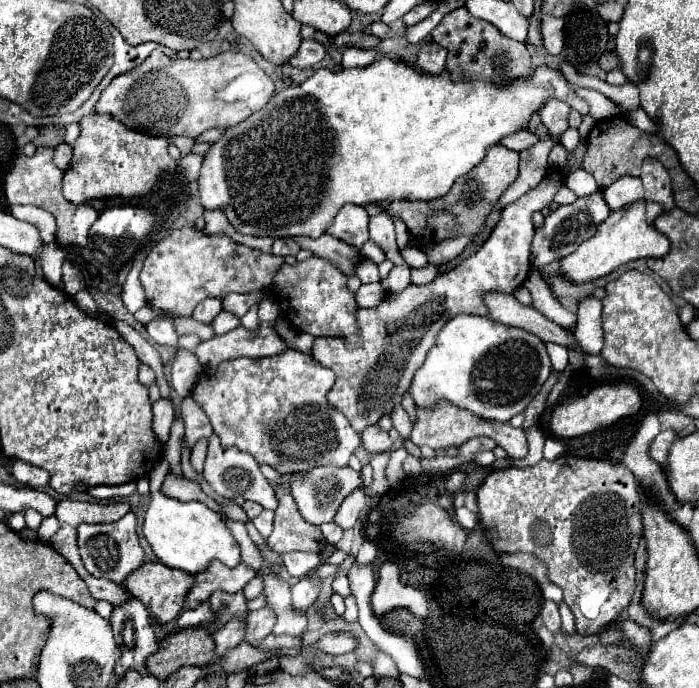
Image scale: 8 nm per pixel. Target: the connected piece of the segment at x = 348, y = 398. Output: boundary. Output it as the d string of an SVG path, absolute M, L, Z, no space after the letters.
M545 176L533 190L505 206L487 242L457 268L439 274L425 286L409 284L409 288L399 294L387 294L377 308L361 308L357 312L359 326L363 328L363 342L359 346L349 348L341 338L315 338L311 348L313 358L337 374L327 402L331 408L341 410L359 434L401 404L413 374L423 364L429 348L435 344L435 336L447 320L457 314L487 316L489 310L483 302L487 292L513 294L525 282L531 270L529 248L535 234L531 216L535 210L547 208L557 190L559 184Z

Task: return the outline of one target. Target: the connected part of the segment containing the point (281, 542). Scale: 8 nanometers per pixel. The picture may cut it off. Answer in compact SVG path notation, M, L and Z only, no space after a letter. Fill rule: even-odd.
M285 494L279 500L279 506L275 510L273 532L267 538L267 542L279 554L291 550L307 550L307 552L325 550L325 538L321 534L321 528L315 524L307 524L303 520L291 494Z

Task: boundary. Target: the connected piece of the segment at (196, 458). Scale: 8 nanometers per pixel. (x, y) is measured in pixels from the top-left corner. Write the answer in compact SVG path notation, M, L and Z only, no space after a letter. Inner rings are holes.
M199 440L199 444L191 452L191 466L197 472L203 471L204 461L207 454L207 440Z

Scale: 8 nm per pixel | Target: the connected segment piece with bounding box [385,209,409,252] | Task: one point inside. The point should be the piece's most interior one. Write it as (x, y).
(402, 236)

